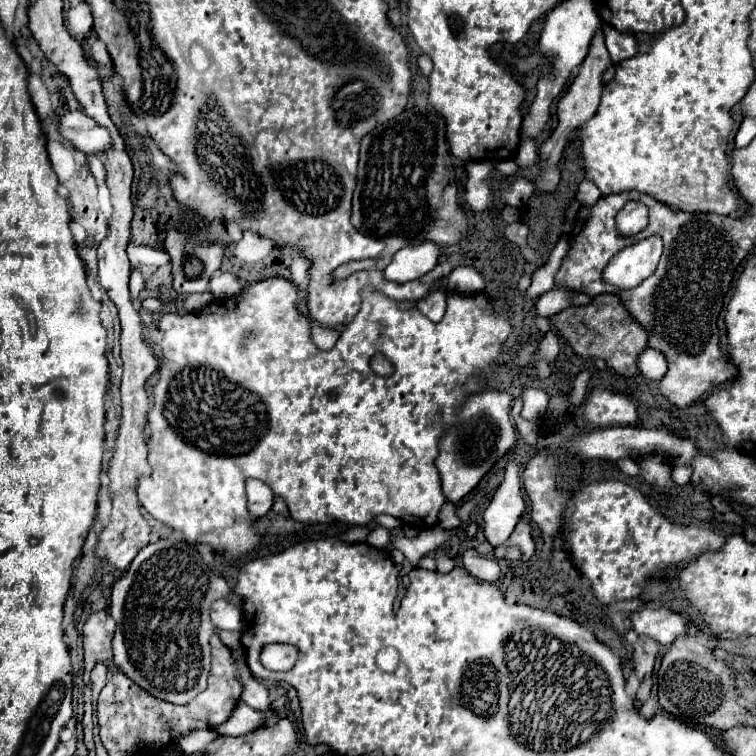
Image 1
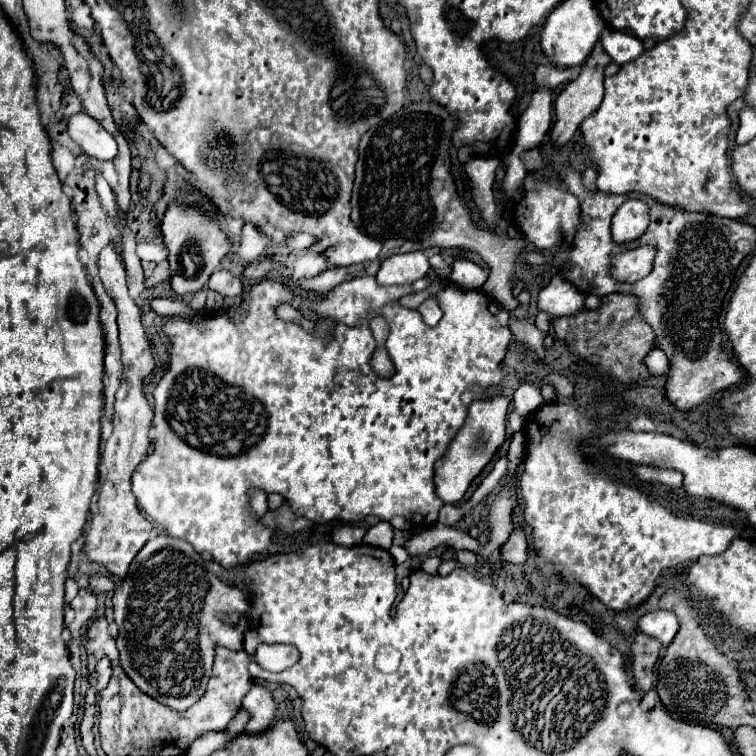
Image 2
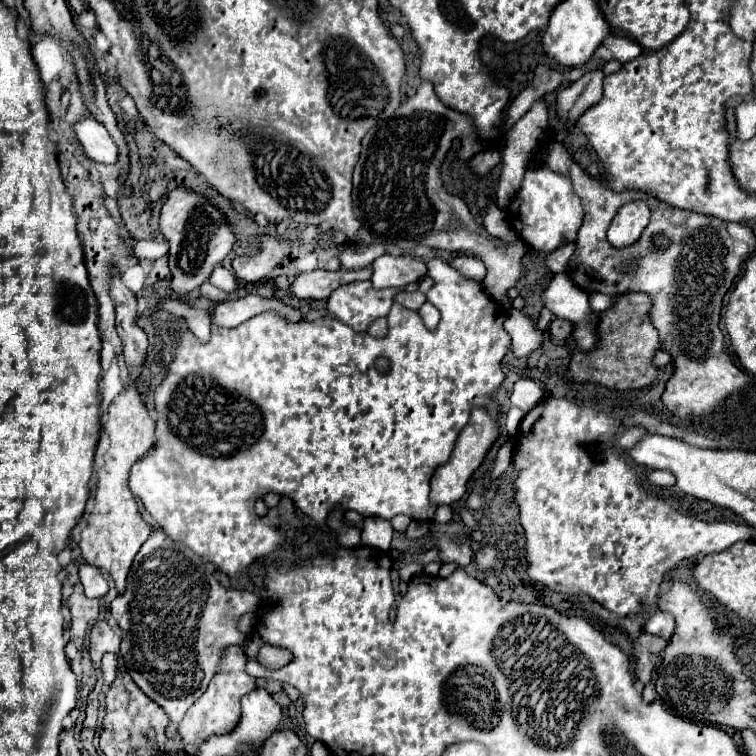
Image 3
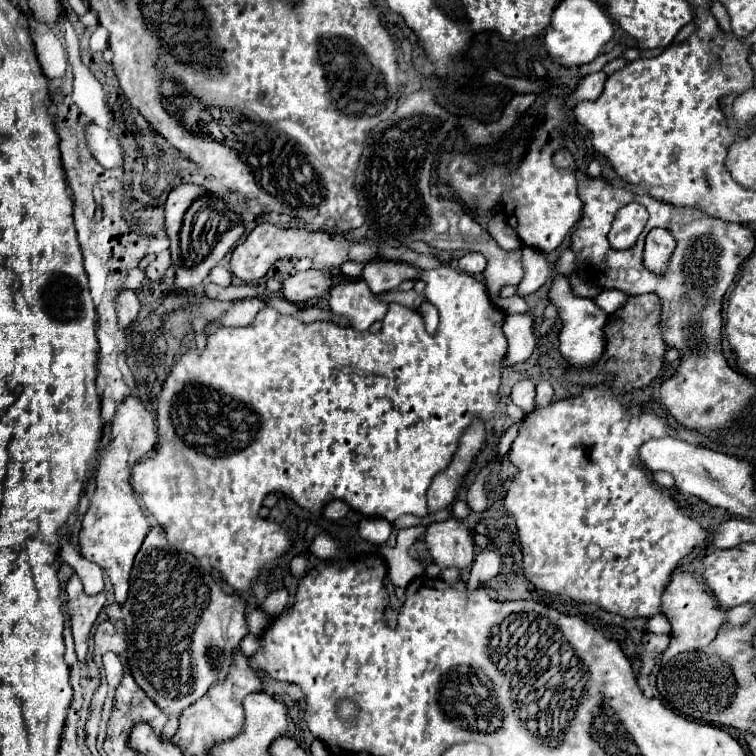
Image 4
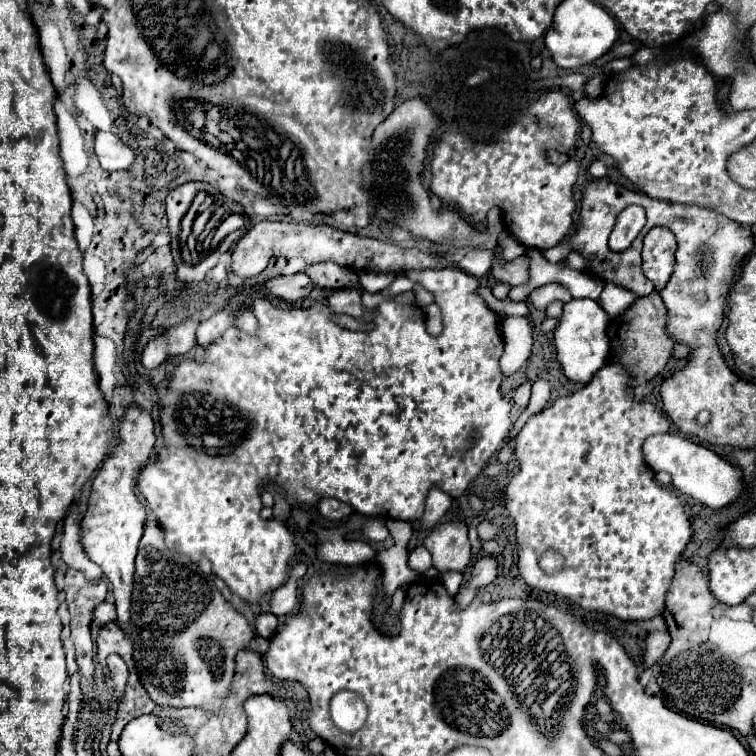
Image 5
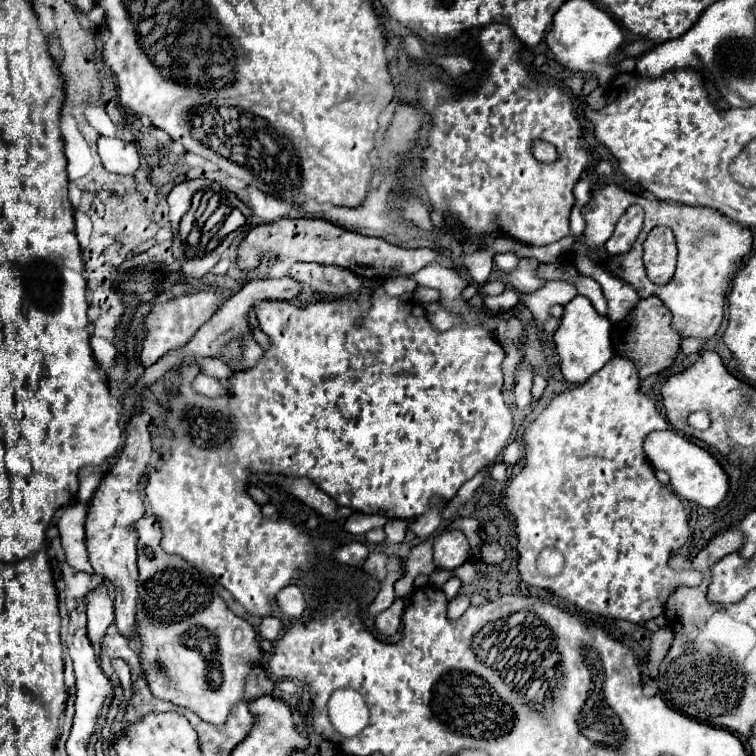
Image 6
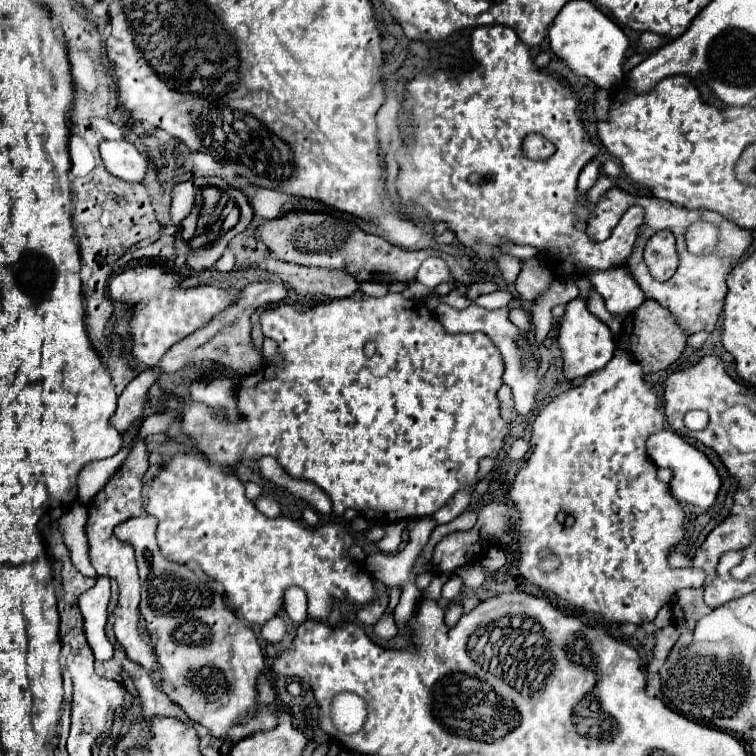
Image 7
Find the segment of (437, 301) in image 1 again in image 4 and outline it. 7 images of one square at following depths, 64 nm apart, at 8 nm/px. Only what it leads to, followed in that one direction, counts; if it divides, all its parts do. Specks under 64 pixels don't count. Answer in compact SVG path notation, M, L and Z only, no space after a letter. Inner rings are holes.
M424 302L420 306L420 314L424 318L424 324L426 324L428 334L434 334L436 328L438 328L438 310L436 310L436 306L432 306L430 302Z

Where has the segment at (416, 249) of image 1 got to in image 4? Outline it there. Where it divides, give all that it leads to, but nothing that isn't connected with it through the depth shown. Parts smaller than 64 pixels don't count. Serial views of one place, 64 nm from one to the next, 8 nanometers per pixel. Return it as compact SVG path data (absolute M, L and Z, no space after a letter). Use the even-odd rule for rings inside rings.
M374 260L366 264L362 280L370 286L372 292L382 294L396 290L404 280L418 280L420 274L422 270L414 268L412 264L394 262L394 260Z

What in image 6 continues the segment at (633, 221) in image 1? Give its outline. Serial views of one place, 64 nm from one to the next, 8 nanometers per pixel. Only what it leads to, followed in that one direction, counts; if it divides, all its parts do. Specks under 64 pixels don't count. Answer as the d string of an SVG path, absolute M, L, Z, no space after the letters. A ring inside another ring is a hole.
M630 206L618 220L614 234L608 240L608 254L618 256L630 250L644 222L644 210L640 206Z

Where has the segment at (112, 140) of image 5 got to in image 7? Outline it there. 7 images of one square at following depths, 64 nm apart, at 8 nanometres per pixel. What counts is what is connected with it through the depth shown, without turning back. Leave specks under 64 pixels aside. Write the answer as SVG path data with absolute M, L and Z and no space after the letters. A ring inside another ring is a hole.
M104 140L100 146L104 166L110 174L128 180L128 182L140 182L146 174L148 160L136 150L134 144L122 140L122 142L112 142Z

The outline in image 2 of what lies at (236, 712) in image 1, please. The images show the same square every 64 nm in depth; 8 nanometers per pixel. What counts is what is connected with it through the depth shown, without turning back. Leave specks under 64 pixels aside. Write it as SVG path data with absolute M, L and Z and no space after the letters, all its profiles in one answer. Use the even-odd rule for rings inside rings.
M243 708L240 709L239 712L228 724L225 732L229 732L233 736L240 735L241 733L243 733L249 718L249 714Z

